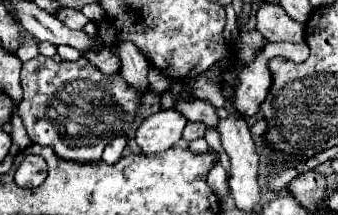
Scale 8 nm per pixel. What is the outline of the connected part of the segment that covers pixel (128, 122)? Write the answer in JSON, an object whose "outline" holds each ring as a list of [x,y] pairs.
{"outline":[[[39,54],[23,64],[21,84],[25,86],[19,116],[31,142],[51,146],[57,156],[75,162],[99,160],[109,138],[131,132],[141,108],[139,92],[123,82],[119,74],[103,76],[87,58],[69,62],[59,54],[53,58]]]}

